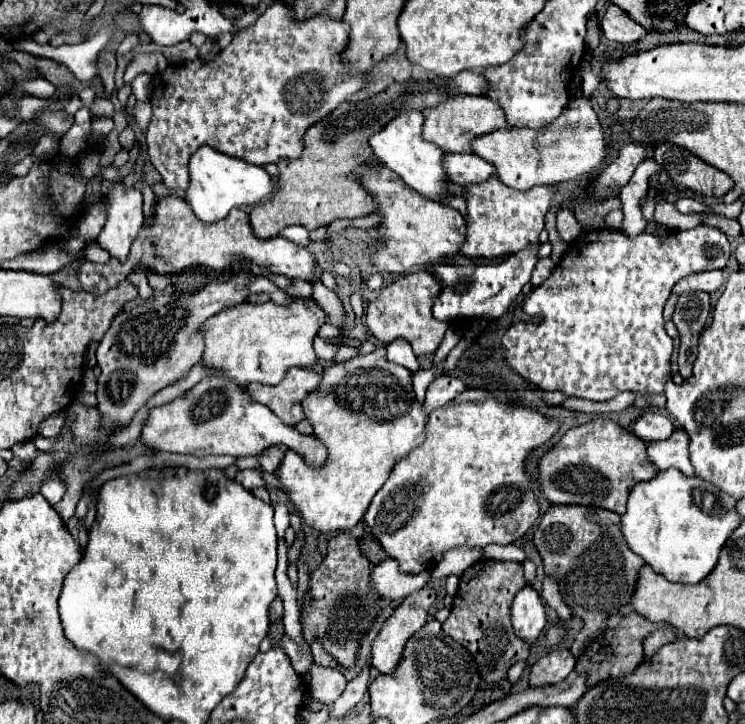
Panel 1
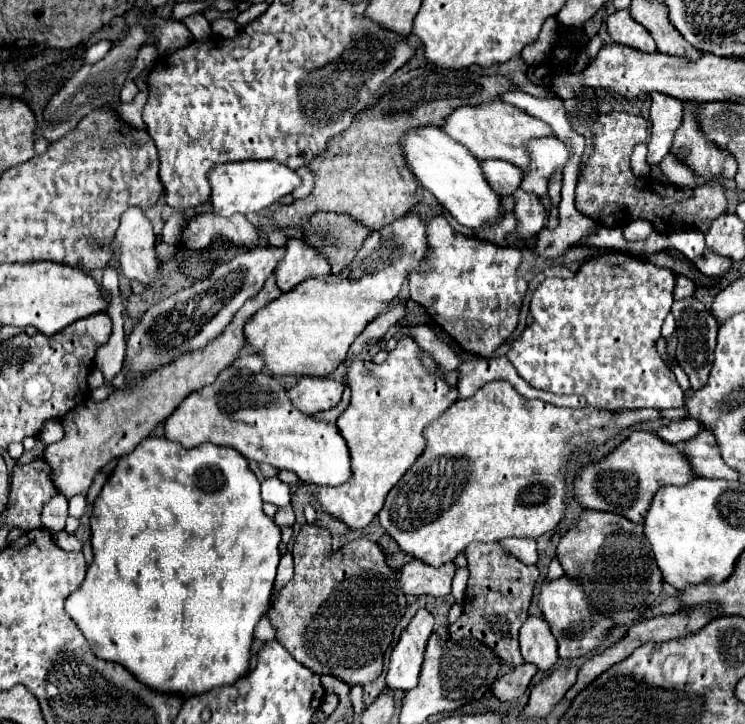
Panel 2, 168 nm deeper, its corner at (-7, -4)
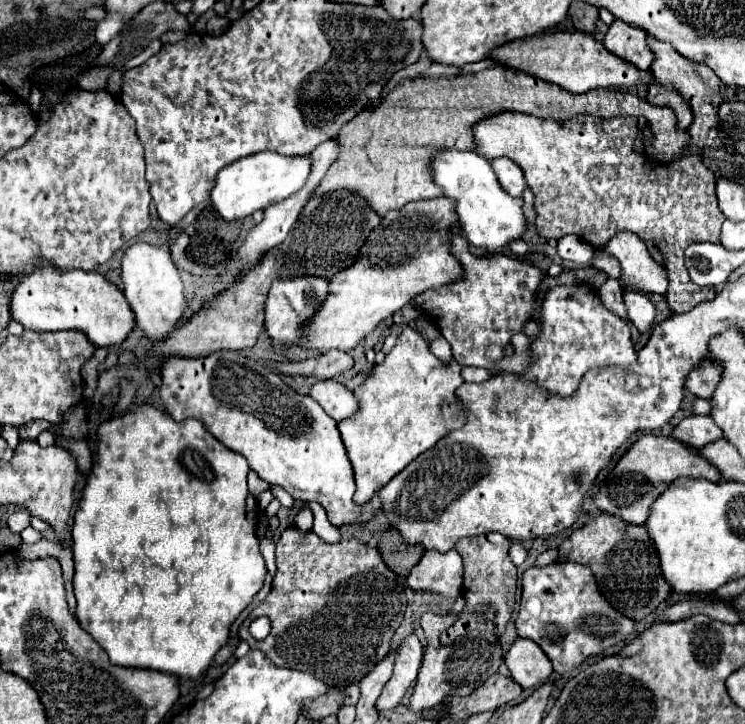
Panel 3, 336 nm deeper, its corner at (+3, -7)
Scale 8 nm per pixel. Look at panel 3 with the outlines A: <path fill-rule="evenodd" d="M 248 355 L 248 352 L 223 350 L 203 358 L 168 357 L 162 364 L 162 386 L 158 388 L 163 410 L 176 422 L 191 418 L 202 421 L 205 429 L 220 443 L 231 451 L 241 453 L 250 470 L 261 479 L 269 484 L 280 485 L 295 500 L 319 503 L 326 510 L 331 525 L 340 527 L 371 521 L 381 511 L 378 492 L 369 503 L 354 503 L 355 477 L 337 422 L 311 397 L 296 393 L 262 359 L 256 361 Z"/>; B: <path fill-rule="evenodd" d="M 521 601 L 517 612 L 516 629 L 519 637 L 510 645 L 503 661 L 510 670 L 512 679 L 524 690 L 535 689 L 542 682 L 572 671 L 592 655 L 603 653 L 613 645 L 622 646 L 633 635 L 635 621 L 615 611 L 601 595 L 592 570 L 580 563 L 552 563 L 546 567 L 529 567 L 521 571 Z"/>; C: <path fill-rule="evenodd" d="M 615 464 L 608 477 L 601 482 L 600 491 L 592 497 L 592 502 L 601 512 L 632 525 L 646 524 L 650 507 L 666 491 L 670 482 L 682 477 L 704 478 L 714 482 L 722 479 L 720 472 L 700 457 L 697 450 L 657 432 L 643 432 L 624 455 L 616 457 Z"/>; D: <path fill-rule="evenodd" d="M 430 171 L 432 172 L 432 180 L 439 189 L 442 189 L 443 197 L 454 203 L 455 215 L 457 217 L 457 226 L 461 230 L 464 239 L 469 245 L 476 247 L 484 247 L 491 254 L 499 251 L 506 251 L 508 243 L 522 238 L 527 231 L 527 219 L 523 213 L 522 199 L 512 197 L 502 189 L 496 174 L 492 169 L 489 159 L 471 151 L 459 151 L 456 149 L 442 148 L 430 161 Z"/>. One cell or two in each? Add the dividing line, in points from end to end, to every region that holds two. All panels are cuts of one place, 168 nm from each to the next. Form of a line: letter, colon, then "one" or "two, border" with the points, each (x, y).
A: one
B: two, border (519, 637), (524, 636), (531, 639), (541, 648), (551, 662), (554, 674)
C: one
D: one

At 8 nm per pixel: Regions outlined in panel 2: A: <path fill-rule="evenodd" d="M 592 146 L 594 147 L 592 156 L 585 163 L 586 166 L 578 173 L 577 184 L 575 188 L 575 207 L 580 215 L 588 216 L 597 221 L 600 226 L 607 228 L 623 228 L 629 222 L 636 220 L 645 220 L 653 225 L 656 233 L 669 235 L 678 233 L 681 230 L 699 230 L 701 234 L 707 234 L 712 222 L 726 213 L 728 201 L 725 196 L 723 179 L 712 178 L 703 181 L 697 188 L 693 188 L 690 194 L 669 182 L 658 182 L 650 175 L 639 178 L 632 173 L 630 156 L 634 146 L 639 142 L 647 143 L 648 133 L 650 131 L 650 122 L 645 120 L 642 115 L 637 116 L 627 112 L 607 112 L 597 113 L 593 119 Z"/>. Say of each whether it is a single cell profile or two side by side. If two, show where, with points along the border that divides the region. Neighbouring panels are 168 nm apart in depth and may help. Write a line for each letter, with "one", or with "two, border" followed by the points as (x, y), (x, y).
A: one

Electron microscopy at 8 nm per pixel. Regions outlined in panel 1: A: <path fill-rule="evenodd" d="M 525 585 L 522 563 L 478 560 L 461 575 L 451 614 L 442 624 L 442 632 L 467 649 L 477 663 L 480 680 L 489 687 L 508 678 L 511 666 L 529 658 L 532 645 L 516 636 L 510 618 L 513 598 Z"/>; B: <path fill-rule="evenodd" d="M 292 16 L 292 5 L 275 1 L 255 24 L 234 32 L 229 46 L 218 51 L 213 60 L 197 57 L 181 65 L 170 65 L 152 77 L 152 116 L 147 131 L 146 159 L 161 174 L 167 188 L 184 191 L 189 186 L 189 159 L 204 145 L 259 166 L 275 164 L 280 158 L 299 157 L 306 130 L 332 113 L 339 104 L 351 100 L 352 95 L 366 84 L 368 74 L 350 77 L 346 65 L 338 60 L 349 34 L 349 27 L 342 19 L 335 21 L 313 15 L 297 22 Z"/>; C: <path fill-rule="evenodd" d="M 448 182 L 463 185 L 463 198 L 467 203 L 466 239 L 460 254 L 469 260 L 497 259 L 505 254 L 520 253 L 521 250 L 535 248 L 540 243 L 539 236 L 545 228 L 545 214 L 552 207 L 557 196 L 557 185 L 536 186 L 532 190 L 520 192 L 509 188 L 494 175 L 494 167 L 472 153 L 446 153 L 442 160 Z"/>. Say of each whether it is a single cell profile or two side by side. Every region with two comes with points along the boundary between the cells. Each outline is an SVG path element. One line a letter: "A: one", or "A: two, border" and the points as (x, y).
A: one
B: one
C: two, border (493, 175), (481, 181), (463, 185)

